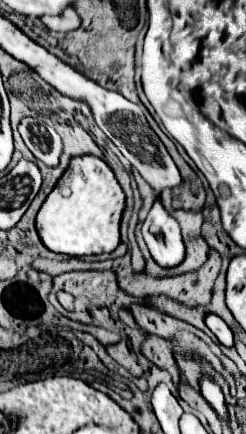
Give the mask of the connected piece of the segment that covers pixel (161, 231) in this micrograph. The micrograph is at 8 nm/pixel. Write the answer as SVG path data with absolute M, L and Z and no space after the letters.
M160 201L154 203L146 221L142 223L142 235L150 249L152 259L160 267L172 269L184 261L186 247L180 235L180 225L172 215L164 211Z

